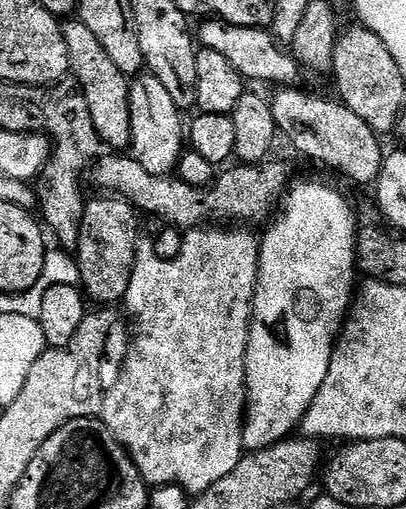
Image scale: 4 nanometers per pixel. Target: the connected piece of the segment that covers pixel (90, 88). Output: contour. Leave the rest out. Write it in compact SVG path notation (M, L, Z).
M77 18L62 21L65 34L65 46L69 46L70 75L79 89L85 94L85 102L89 102L89 114L93 118L93 130L97 130L100 141L111 150L127 150L131 147L131 131L133 122L129 114L129 94L131 80L121 70L117 70L113 58L105 54L105 46L97 42L97 38Z

